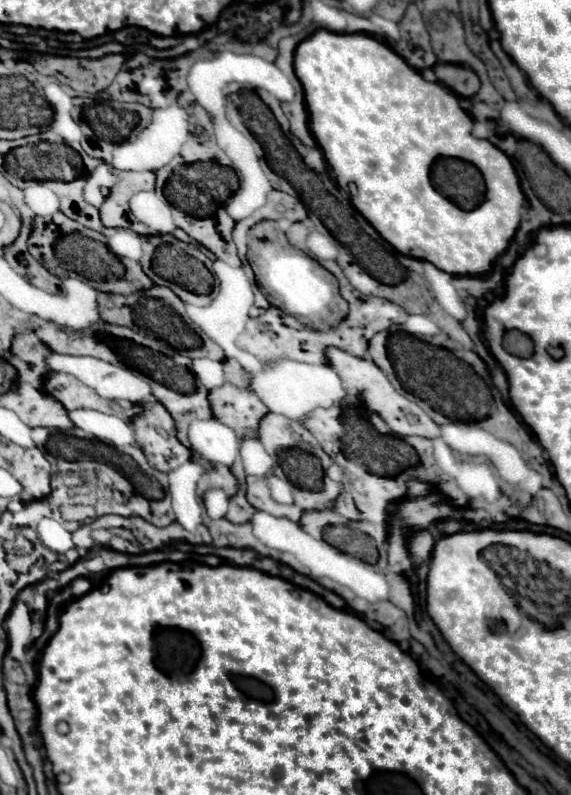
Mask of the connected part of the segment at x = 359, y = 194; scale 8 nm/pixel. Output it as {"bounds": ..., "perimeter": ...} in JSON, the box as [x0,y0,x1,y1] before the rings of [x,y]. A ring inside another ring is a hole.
{"bounds":[294,29,524,275],"perimeter":[[[318,29],[314,31],[308,39],[300,41],[296,45],[296,53],[294,53],[294,71],[296,71],[296,77],[300,79],[302,83],[302,89],[304,89],[304,99],[306,99],[306,107],[308,107],[308,113],[310,113],[310,131],[316,139],[316,143],[320,145],[328,165],[332,167],[334,175],[336,175],[336,181],[340,185],[342,191],[346,191],[350,195],[350,185],[356,187],[356,193],[350,195],[350,201],[352,205],[374,225],[374,229],[396,249],[400,251],[402,255],[410,255],[410,257],[416,257],[416,259],[426,259],[430,261],[432,265],[436,265],[438,269],[446,271],[446,273],[452,273],[452,275],[482,275],[486,271],[490,271],[490,265],[492,261],[502,255],[508,247],[508,241],[512,239],[514,231],[518,229],[520,225],[520,209],[524,205],[524,193],[518,185],[518,177],[516,177],[516,171],[510,163],[510,159],[498,149],[494,147],[490,141],[486,139],[476,139],[472,135],[472,119],[462,111],[462,107],[458,105],[458,99],[454,97],[454,93],[450,93],[448,89],[444,89],[442,85],[438,83],[430,83],[426,81],[418,71],[414,71],[400,55],[396,55],[386,43],[378,41],[376,37],[372,35],[366,35],[366,33],[332,33],[328,29]],[[436,157],[456,157],[456,159],[462,159],[462,161],[468,161],[468,163],[474,163],[482,177],[484,177],[484,183],[486,183],[486,197],[484,201],[478,205],[478,211],[462,211],[460,207],[456,207],[452,201],[448,201],[444,195],[440,195],[432,183],[430,183],[430,165]]]}

